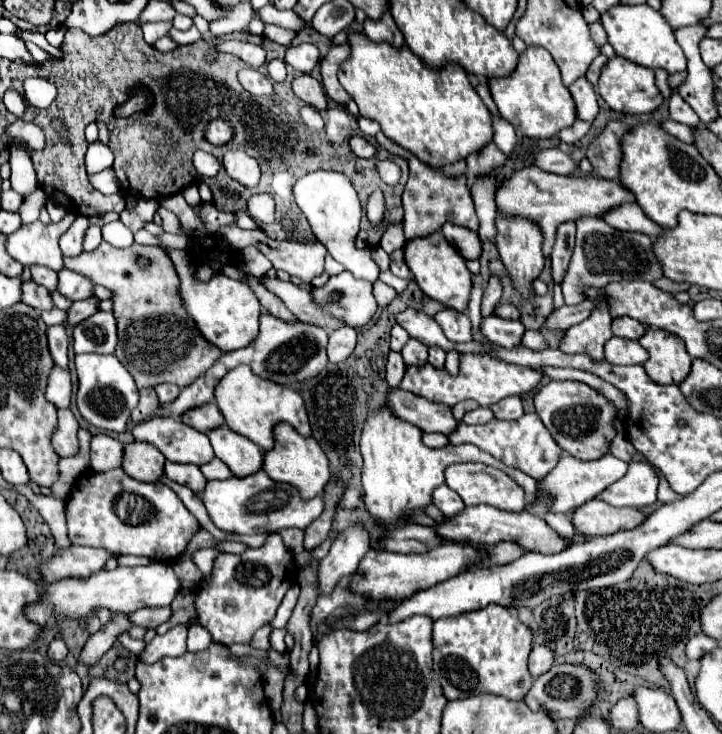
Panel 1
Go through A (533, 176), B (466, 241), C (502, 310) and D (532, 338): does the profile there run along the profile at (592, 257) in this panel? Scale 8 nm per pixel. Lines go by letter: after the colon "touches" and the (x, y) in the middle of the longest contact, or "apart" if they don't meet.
A: touches (589, 215)
B: apart
C: apart
D: apart

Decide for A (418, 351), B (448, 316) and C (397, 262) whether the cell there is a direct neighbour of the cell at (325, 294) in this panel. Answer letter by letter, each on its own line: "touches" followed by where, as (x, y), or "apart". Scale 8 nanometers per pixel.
A: apart
B: apart
C: apart

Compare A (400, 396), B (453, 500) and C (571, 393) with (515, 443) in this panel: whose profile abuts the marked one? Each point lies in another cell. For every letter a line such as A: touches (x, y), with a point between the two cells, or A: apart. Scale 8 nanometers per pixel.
A: touches (455, 429)
B: apart
C: touches (549, 432)

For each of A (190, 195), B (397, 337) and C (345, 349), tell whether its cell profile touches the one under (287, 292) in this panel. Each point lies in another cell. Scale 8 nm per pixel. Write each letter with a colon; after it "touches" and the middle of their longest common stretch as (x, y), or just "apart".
A: apart
B: apart
C: touches (336, 328)

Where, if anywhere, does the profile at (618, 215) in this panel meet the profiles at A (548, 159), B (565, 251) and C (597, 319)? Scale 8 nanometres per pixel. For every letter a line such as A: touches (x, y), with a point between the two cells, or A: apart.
A: apart
B: apart
C: apart

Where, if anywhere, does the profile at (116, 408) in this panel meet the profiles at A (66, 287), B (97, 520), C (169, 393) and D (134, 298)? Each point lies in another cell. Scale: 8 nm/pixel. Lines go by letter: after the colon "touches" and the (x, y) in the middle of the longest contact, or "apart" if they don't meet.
A: apart
B: apart
C: apart
D: touches (127, 370)

